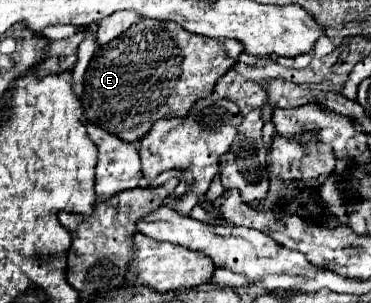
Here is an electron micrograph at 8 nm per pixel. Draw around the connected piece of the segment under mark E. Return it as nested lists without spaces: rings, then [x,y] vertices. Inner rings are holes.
[[[140,20],[112,42],[96,48],[84,74],[84,116],[126,142],[138,142],[158,118],[186,116],[188,108],[208,96],[226,70],[236,64],[242,50],[236,40],[208,40],[184,32],[180,24]]]

